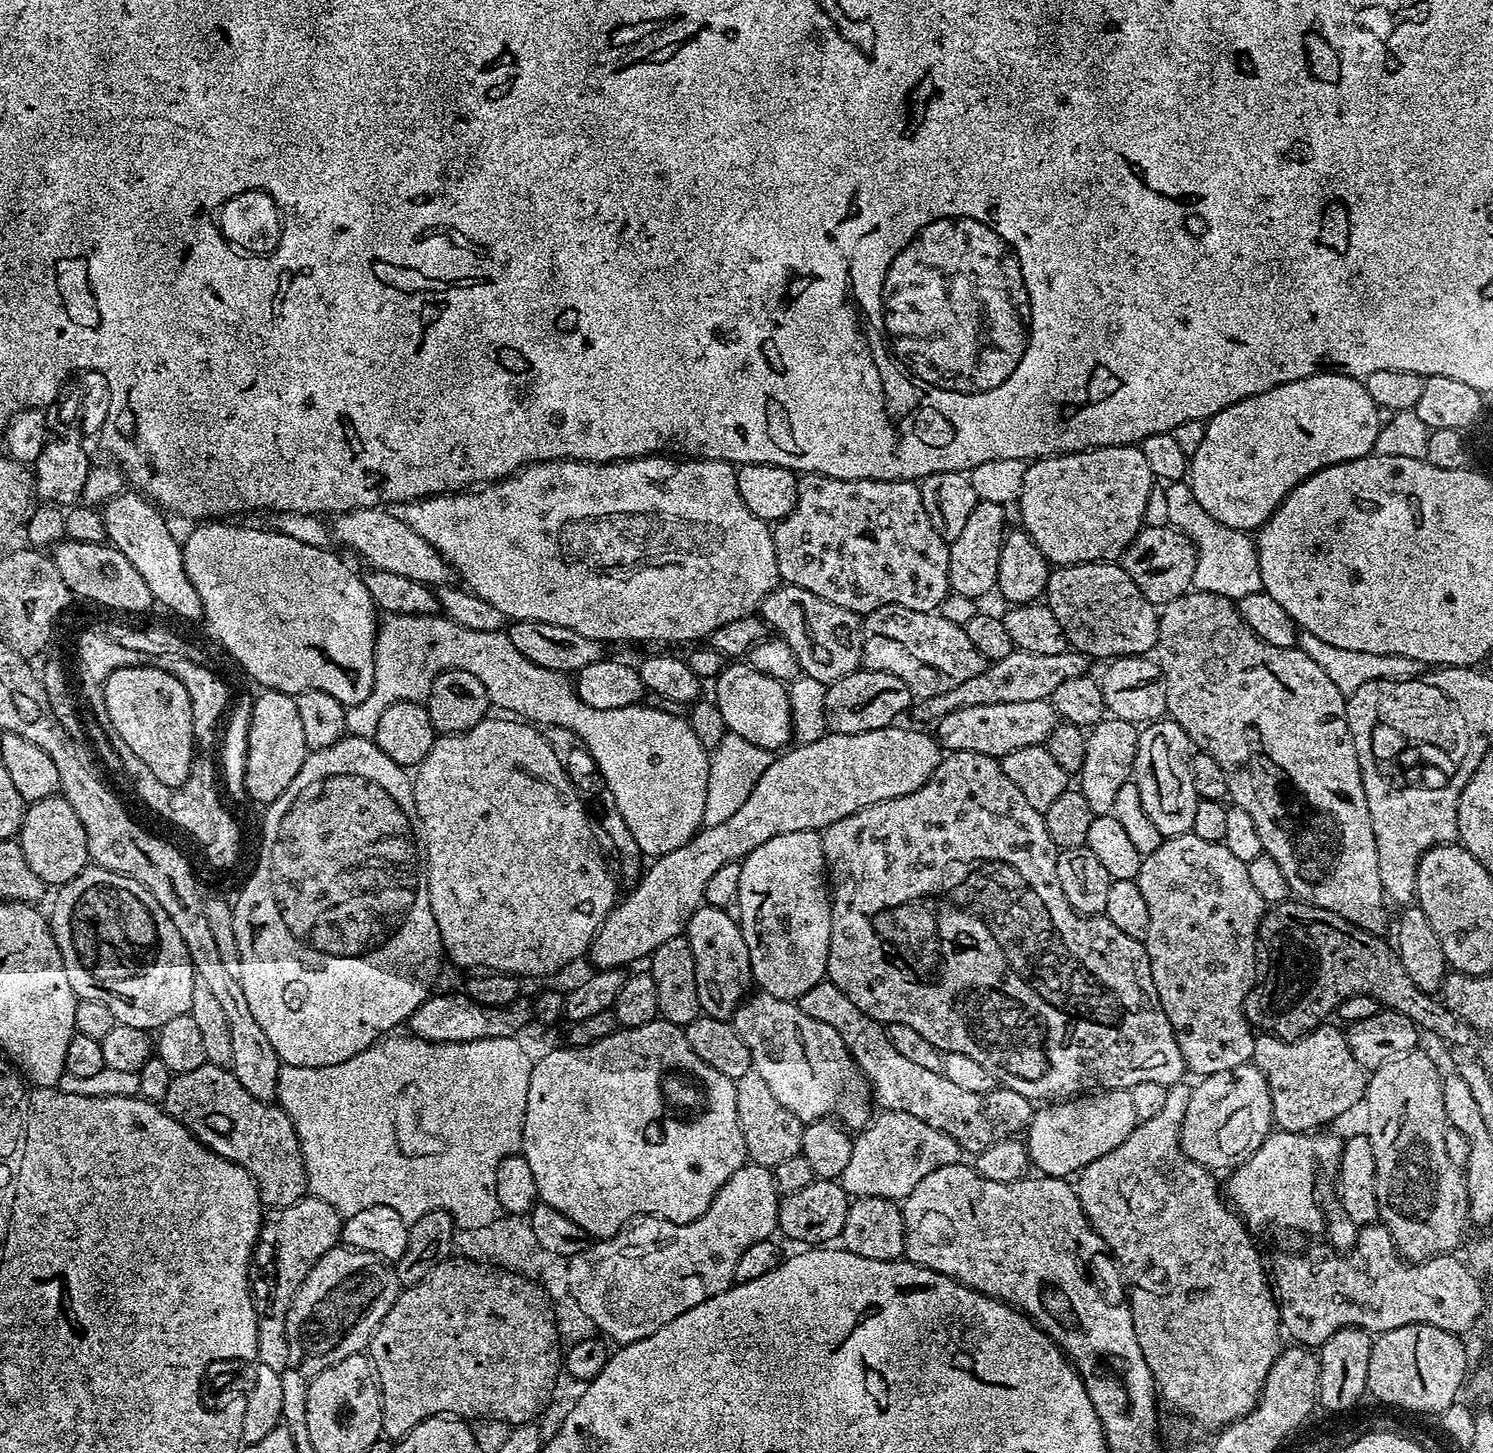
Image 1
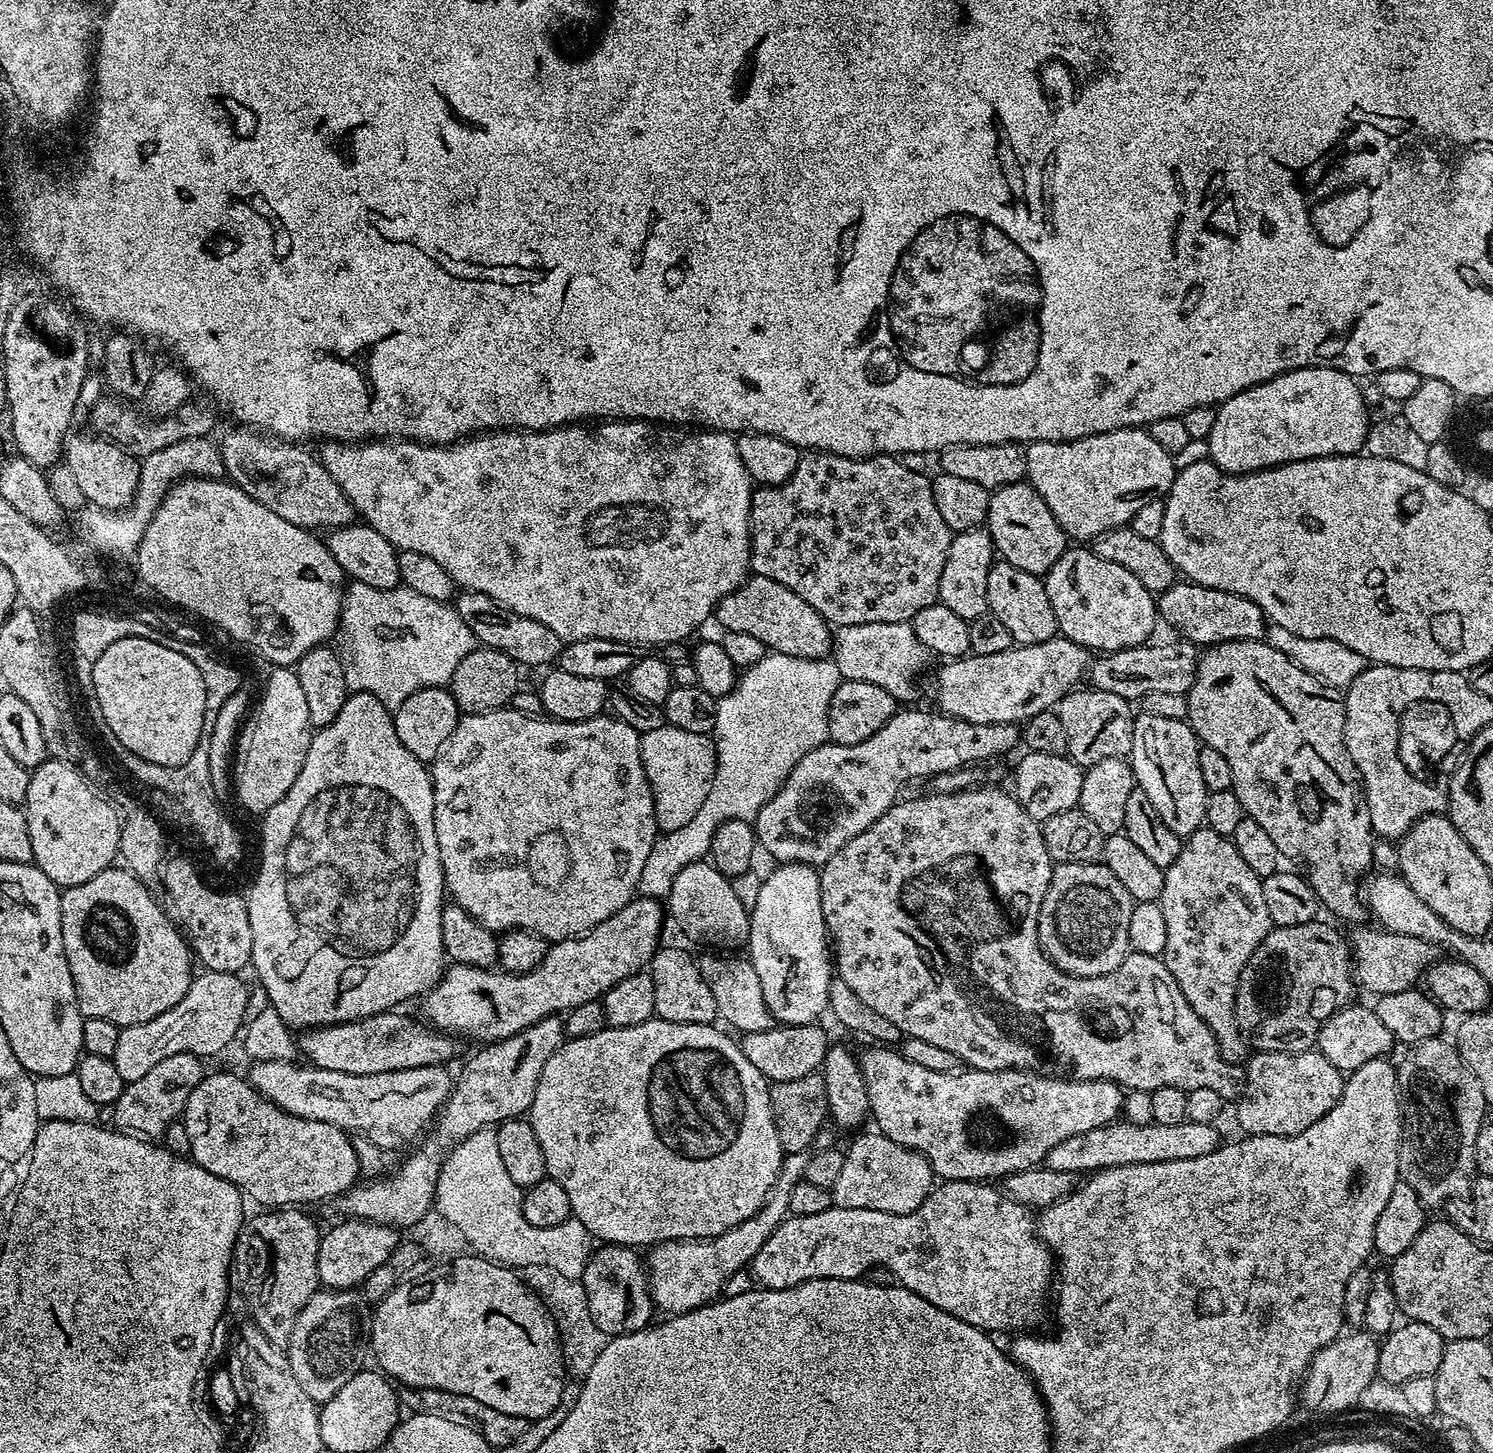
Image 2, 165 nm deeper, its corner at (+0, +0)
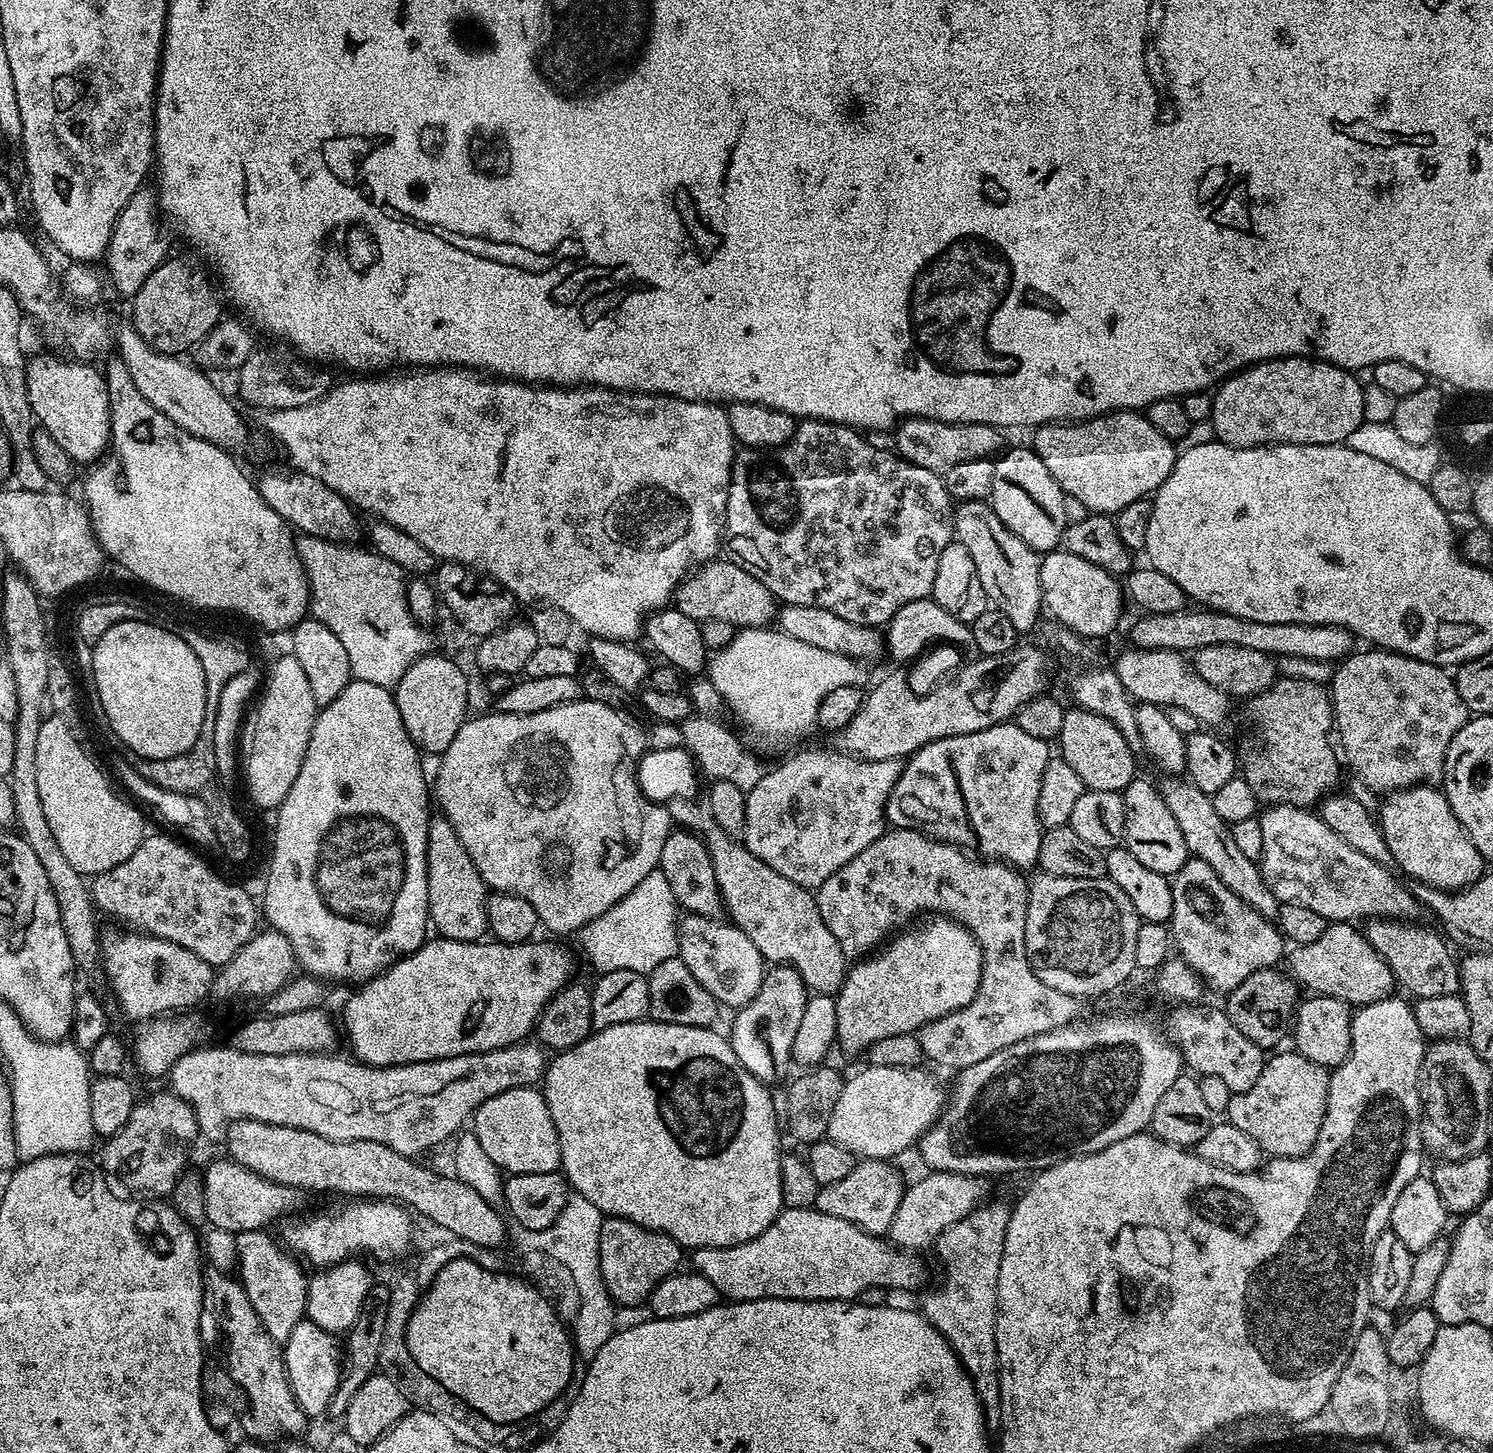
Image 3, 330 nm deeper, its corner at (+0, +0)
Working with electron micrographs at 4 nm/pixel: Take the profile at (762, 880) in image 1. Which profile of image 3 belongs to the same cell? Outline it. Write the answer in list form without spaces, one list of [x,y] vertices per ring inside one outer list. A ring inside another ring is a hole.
[[[778,964],[765,971],[758,994],[754,994],[752,1001],[743,1004],[733,1015],[736,1017],[732,1020],[731,1046],[742,1066],[746,1066],[754,1078],[772,1082],[779,1072],[787,1070],[788,1063],[793,1063],[794,1034],[798,1034],[809,995],[810,991],[802,982],[798,970],[787,964]]]

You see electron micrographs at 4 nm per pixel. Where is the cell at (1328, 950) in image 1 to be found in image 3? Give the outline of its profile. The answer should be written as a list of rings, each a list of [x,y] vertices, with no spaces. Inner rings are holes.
[[[1279,967],[1258,970],[1254,974],[1250,974],[1250,978],[1246,978],[1246,982],[1242,982],[1242,986],[1238,986],[1226,996],[1226,1000],[1228,1000],[1226,1011],[1230,1022],[1234,1022],[1234,1026],[1238,1026],[1238,1030],[1242,1030],[1242,1034],[1246,1034],[1246,1038],[1250,1038],[1250,1042],[1254,1042],[1265,1050],[1275,1049],[1277,1047],[1275,1044],[1283,1036],[1285,1039],[1289,1035],[1296,1015],[1298,984],[1291,975],[1283,972],[1283,976],[1280,971]]]

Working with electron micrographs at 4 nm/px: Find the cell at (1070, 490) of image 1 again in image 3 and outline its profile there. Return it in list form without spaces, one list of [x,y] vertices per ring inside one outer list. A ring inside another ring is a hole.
[[[1136,410],[1126,412],[1107,412],[1104,416],[1095,416],[1089,420],[1077,420],[1075,422],[1053,422],[1051,424],[1041,424],[1035,429],[1036,432],[1030,441],[1032,451],[1038,454],[1038,458],[1042,458],[1042,463],[1046,465],[1046,470],[1050,470],[1050,474],[1054,474],[1054,482],[1058,482],[1058,486],[1063,490],[1065,497],[1069,501],[1077,500],[1078,503],[1092,514],[1115,514],[1122,510],[1122,506],[1130,506],[1130,502],[1138,502],[1145,498],[1151,497],[1162,486],[1162,482],[1166,482],[1166,478],[1170,474],[1170,470],[1174,466],[1178,455],[1178,448],[1173,441],[1167,440],[1162,434],[1158,434],[1158,430],[1154,430],[1154,426],[1150,426],[1150,422],[1143,414]]]

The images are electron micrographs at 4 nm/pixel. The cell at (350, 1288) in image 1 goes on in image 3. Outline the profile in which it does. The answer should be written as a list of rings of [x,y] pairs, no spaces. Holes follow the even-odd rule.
[[[306,1318],[294,1326],[290,1338],[283,1341],[284,1365],[288,1381],[292,1387],[294,1398],[298,1406],[302,1406],[304,1415],[309,1418],[324,1416],[330,1406],[330,1398],[334,1398],[334,1390],[340,1385],[340,1373],[342,1371],[342,1344],[335,1335],[322,1326],[314,1326]]]

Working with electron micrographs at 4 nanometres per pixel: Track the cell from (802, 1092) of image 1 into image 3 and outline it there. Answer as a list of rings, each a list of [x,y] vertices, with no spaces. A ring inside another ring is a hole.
[[[685,915],[679,921],[680,951],[682,962],[686,962],[690,974],[710,990],[717,1005],[729,1004],[732,1010],[738,1010],[743,1004],[749,1004],[758,994],[760,983],[764,981],[766,961],[763,954],[742,934],[738,925],[715,916]]]

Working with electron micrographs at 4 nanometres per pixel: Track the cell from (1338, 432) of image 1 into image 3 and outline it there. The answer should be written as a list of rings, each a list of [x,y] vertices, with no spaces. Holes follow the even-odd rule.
[[[1283,356],[1277,360],[1264,360],[1261,364],[1254,364],[1251,368],[1241,368],[1232,373],[1215,389],[1212,396],[1212,425],[1216,431],[1216,439],[1221,444],[1229,444],[1235,448],[1253,448],[1263,444],[1343,444],[1366,420],[1364,414],[1364,388],[1355,380],[1353,373],[1347,368],[1339,368],[1327,364],[1325,360],[1313,360],[1310,356]]]

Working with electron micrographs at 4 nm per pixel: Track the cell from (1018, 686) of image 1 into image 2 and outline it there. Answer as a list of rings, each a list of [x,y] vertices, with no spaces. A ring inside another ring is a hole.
[[[1176,638],[1173,644],[1149,642],[1117,652],[1097,655],[1086,669],[1086,680],[1091,687],[1118,694],[1129,702],[1139,701],[1146,694],[1178,694],[1184,696],[1196,677],[1197,645],[1183,638]]]

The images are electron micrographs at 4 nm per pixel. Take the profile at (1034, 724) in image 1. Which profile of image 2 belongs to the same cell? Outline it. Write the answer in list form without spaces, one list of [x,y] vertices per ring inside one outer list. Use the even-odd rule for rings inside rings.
[[[912,708],[909,712],[897,710],[870,738],[857,744],[833,744],[831,742],[810,750],[790,770],[782,787],[774,798],[762,806],[754,821],[756,838],[761,849],[773,856],[773,861],[785,864],[810,864],[822,866],[851,836],[872,824],[901,795],[900,787],[907,780],[920,780],[941,776],[943,772],[959,772],[975,760],[992,760],[1008,752],[1018,744],[1018,728],[1015,724],[975,724],[959,716],[945,716],[939,710],[923,712]]]

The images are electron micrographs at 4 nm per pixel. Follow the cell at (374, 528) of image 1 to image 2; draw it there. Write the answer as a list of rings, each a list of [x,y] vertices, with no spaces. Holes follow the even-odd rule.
[[[233,427],[233,432],[228,432],[224,436],[224,441],[219,441],[218,447],[227,477],[231,483],[236,484],[250,498],[254,498],[266,510],[274,510],[278,518],[286,518],[286,522],[294,522],[294,526],[307,528],[309,530],[331,530],[333,528],[344,528],[357,519],[356,507],[350,502],[338,486],[338,482],[326,470],[326,466],[321,464],[315,455],[307,452],[307,447],[299,446],[294,442],[285,442],[279,438],[265,438],[252,430],[245,430],[243,427]]]

